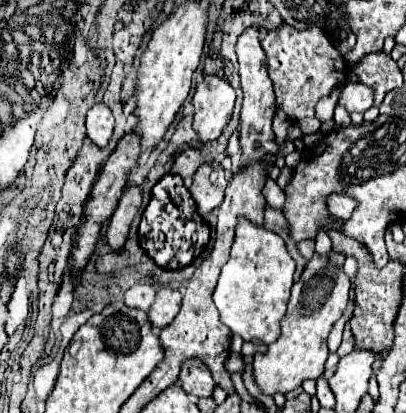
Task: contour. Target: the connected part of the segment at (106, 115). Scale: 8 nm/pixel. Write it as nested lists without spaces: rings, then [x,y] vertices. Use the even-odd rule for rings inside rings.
[[[104,103],[94,105],[86,113],[86,133],[98,147],[108,145],[112,137],[112,127],[114,127],[114,115]]]

